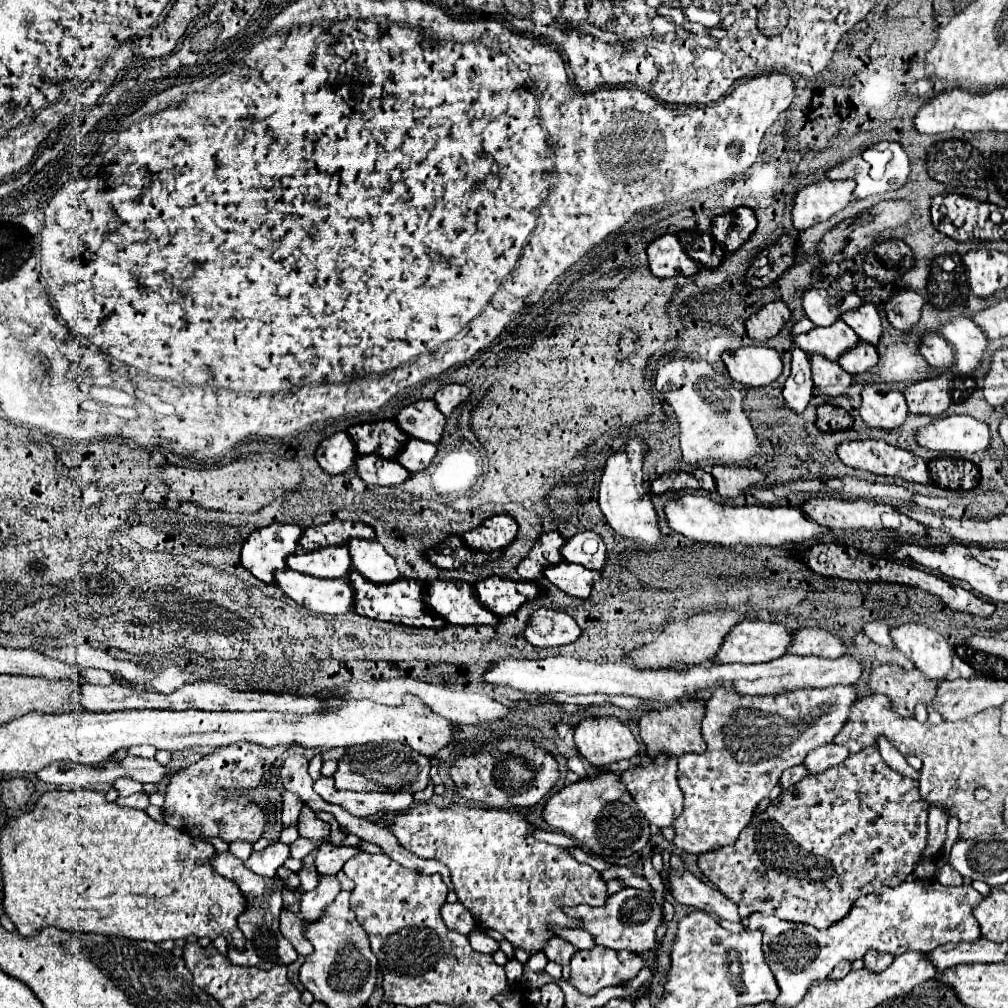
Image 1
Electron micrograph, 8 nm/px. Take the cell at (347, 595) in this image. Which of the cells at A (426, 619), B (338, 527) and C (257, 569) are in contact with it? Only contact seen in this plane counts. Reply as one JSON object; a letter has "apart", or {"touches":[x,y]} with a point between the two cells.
{"A":{"touches":[354,592]},"B":"apart","C":{"touches":[275,572]}}

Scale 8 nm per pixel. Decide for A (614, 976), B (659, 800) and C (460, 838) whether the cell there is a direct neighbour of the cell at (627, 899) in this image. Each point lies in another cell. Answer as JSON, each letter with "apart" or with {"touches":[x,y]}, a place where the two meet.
{"A":{"touches":[618,949]},"B":"apart","C":{"touches":[581,904]}}

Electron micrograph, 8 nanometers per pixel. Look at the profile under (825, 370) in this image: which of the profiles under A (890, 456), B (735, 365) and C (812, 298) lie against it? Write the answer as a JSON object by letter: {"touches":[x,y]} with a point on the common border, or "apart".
{"A":"apart","B":"apart","C":"apart"}

